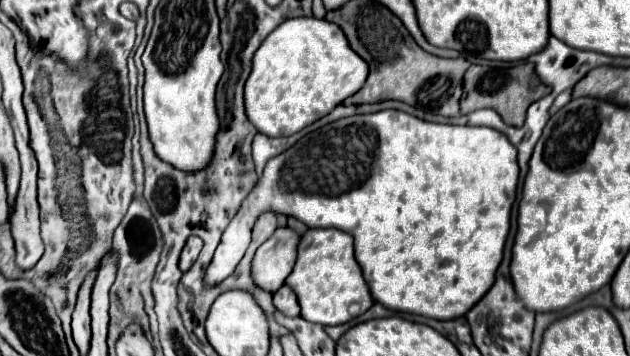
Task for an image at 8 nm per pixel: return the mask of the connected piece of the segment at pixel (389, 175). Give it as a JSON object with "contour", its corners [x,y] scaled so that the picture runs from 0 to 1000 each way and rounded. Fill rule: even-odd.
{"contour":[[[613,306],[613,312],[600,312],[600,317],[587,317],[587,323],[546,329],[540,340],[514,351],[511,362],[479,385],[467,413],[460,413],[457,424],[451,424],[441,441],[425,452],[425,463],[419,475],[419,492],[410,503],[406,537],[400,537],[400,548],[394,548],[394,559],[384,570],[378,604],[359,638],[356,660],[352,660],[352,677],[349,677],[349,688],[346,688],[346,699],[343,699],[330,756],[327,756],[324,795],[337,806],[337,801],[352,795],[362,772],[371,767],[371,756],[381,739],[387,705],[394,699],[397,649],[400,649],[400,632],[406,621],[406,604],[432,587],[435,598],[470,604],[470,615],[476,615],[489,638],[533,638],[533,643],[543,643],[543,649],[556,654],[562,666],[565,733],[575,750],[575,772],[578,772],[578,784],[584,795],[584,812],[590,823],[590,840],[597,851],[606,851],[610,862],[625,868],[625,874],[660,879],[660,885],[673,885],[673,890],[686,890],[686,896],[733,890],[749,862],[749,851],[756,851],[756,840],[762,840],[762,829],[768,829],[768,817],[775,817],[775,806],[781,801],[787,750],[794,744],[800,683],[803,683],[806,643],[810,643],[810,587],[813,587],[813,565],[819,553],[822,486],[825,486],[825,475],[822,475],[822,458],[819,458],[819,419],[813,413],[813,402],[806,402],[803,379],[797,379],[787,362],[778,362],[778,357],[679,346],[679,340],[670,340],[670,334],[657,329],[657,323],[648,323],[648,317],[629,312],[629,306]],[[530,447],[546,447],[546,480],[543,475],[540,480],[527,475]]]}

